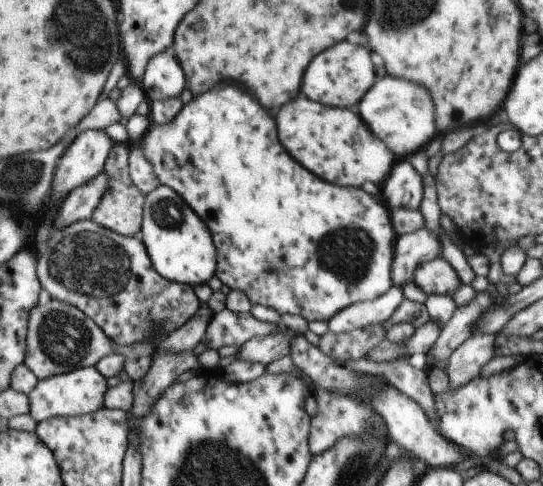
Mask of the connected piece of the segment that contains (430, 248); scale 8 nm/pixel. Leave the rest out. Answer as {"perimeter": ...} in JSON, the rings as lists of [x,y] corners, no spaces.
{"perimeter":[[[427,228],[398,235],[394,244],[391,267],[393,285],[403,288],[412,280],[417,268],[441,254],[441,242],[436,232]]]}

